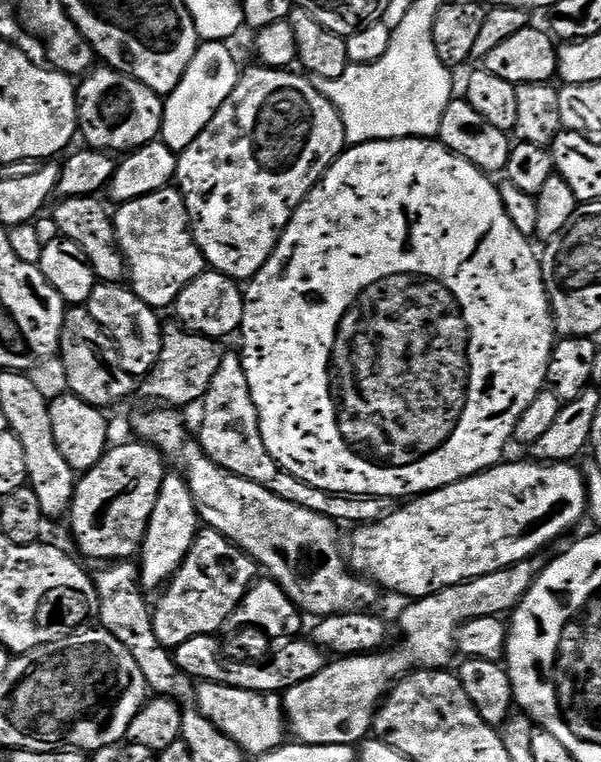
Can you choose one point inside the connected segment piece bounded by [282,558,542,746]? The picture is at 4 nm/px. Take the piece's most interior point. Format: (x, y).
(338, 706)

